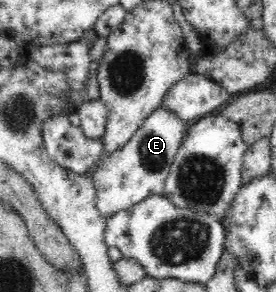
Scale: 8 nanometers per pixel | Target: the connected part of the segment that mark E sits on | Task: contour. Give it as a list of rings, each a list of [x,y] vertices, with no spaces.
[[[157,107],[120,149],[105,155],[96,164],[92,176],[96,188],[96,208],[105,218],[140,204],[145,198],[162,195],[166,178],[181,148],[188,125],[171,109]]]

